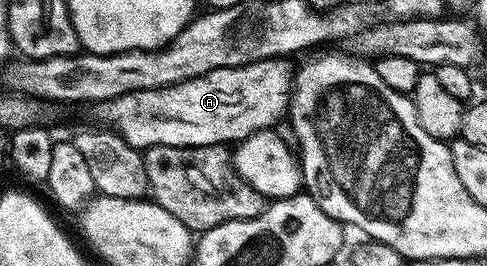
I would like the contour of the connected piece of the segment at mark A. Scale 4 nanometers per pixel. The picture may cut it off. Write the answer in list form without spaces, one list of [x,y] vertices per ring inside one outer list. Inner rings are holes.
[[[275,58],[235,68],[217,68],[179,84],[100,100],[92,112],[99,125],[117,132],[124,142],[139,150],[152,146],[230,146],[257,132],[273,129],[287,115],[296,81],[295,73],[290,73],[290,63],[289,59]]]

